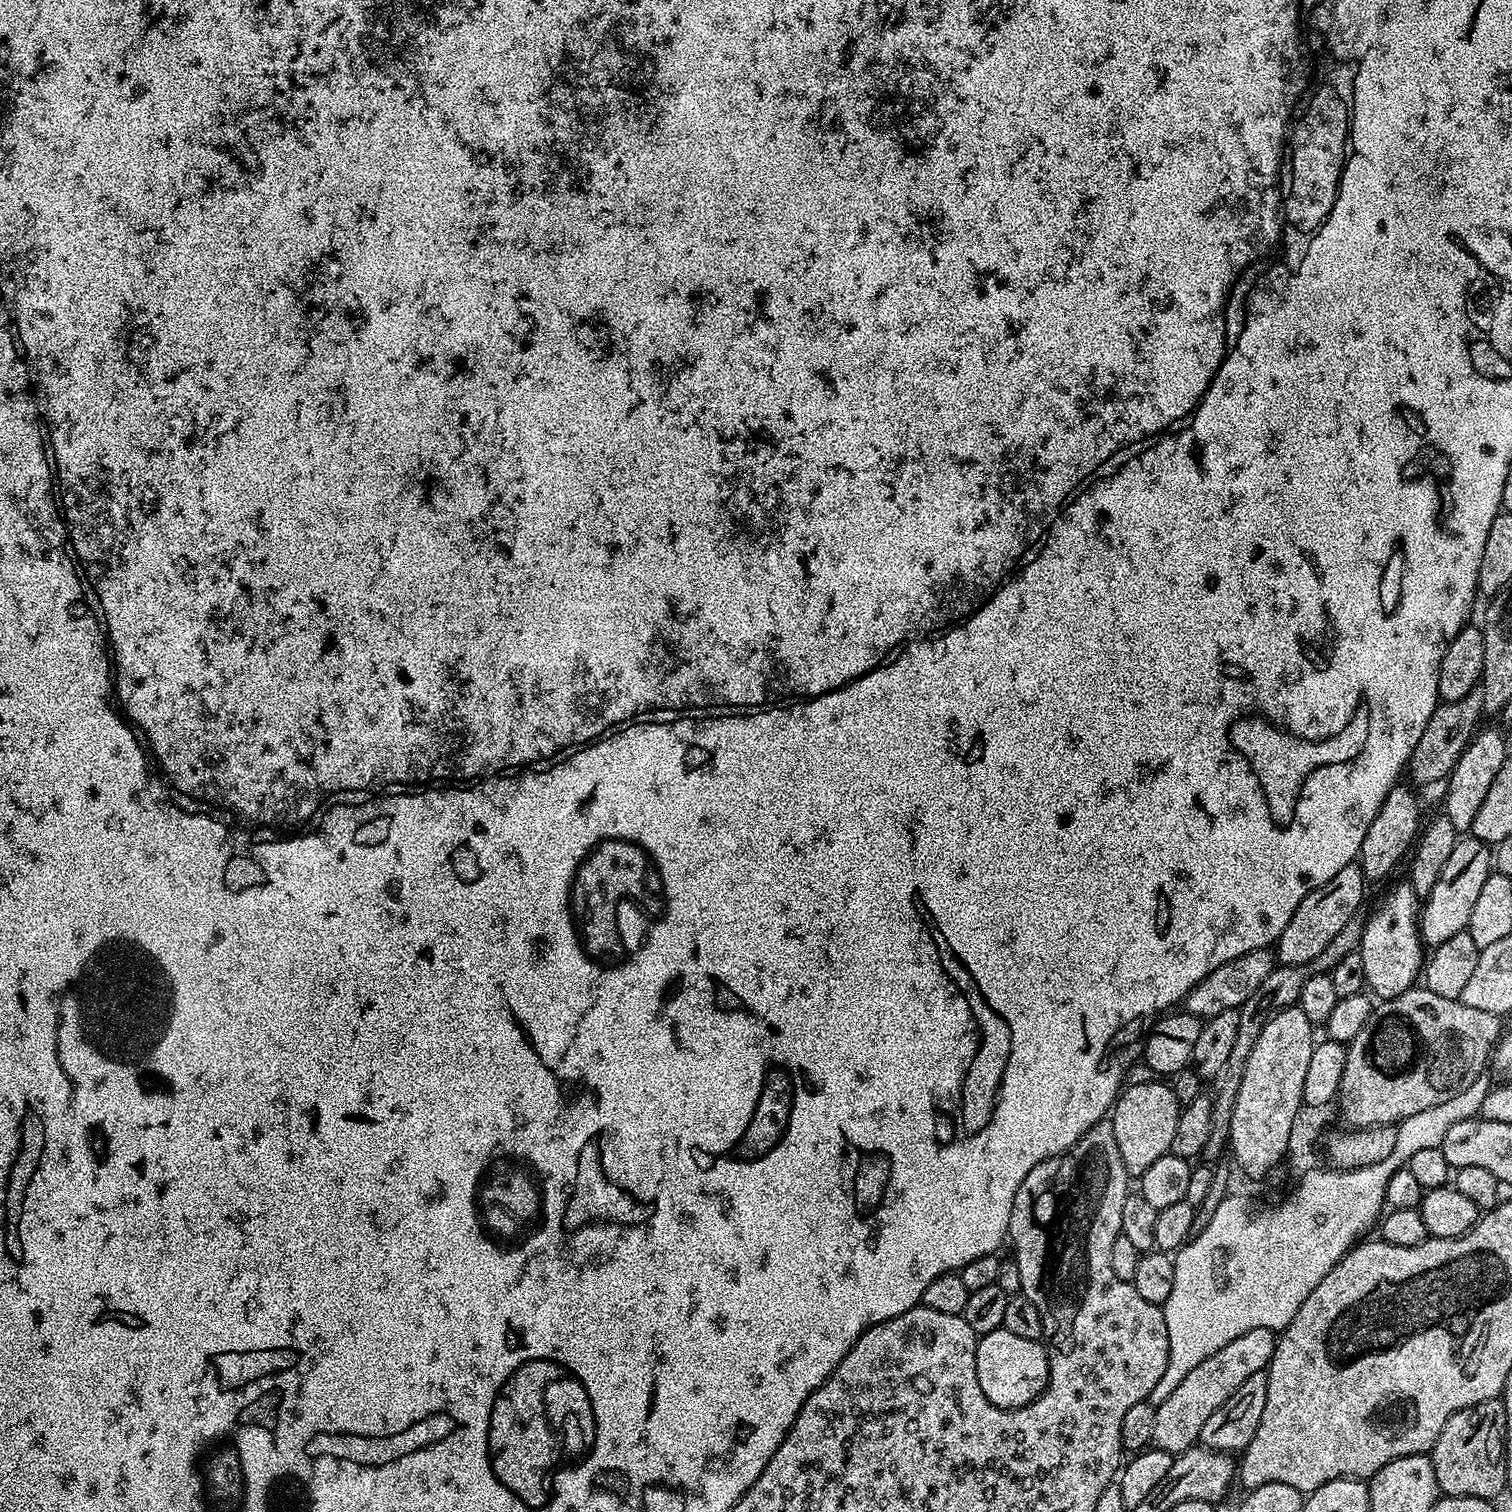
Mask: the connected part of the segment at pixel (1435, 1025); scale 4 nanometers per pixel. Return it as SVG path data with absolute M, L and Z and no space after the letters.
M1414 986L1394 998L1380 1000L1373 1007L1366 1026L1362 1026L1362 1030L1358 1030L1358 1038L1354 1038L1351 1044L1347 1045L1346 1070L1342 1070L1342 1082L1340 1083L1340 1095L1338 1097L1340 1112L1344 1115L1345 1122L1348 1123L1345 1125L1349 1129L1373 1128L1383 1124L1395 1126L1400 1121L1410 1118L1410 1114L1418 1114L1422 1110L1427 1110L1429 1106L1439 1106L1441 1102L1447 1102L1450 1098L1454 1098L1454 1094L1460 1093L1461 1090L1466 1090L1466 1086L1470 1086L1470 1082L1474 1082L1479 1076L1485 1075L1492 1048L1495 1047L1496 1041L1502 1035L1500 1024L1502 1024L1502 1020L1499 1016L1486 1014L1486 1010L1474 1010L1474 1006L1466 1006L1460 999L1442 998L1439 994L1434 994L1423 986Z

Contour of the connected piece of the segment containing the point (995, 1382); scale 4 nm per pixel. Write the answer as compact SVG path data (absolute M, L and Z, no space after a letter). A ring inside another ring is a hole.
M1004 1327L976 1341L976 1377L982 1394L999 1408L1021 1408L1038 1398L1048 1387L1048 1349L1040 1340L1018 1338Z

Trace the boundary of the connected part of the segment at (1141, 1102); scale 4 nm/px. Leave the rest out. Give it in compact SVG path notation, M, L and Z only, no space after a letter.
M1148 1078L1141 1084L1129 1083L1116 1098L1110 1113L1110 1123L1114 1130L1114 1138L1118 1141L1118 1150L1122 1153L1122 1162L1126 1166L1129 1177L1139 1178L1146 1169L1154 1163L1157 1158L1169 1155L1174 1142L1174 1129L1178 1126L1180 1117L1180 1103L1171 1083L1160 1078Z

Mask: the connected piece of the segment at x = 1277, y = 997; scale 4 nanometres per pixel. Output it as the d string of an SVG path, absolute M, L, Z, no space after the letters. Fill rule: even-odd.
M1360 914L1350 918L1350 922L1347 922L1346 926L1343 926L1342 930L1331 939L1330 944L1322 950L1322 954L1318 954L1318 958L1314 958L1308 964L1280 964L1263 980L1262 986L1258 986L1258 990L1254 990L1254 994L1250 994L1250 998L1246 998L1246 1002L1238 1010L1240 1017L1238 1018L1238 1035L1234 1041L1234 1050L1230 1050L1228 1066L1224 1069L1222 1079L1219 1081L1219 1083L1221 1082L1220 1089L1212 1096L1212 1133L1204 1147L1203 1155L1205 1157L1216 1156L1223 1148L1225 1151L1226 1145L1229 1143L1230 1118L1234 1114L1238 1086L1242 1086L1246 1058L1250 1058L1250 1050L1254 1050L1254 1042L1258 1042L1258 1034L1262 1034L1266 1022L1270 1022L1272 1015L1281 1012L1283 1008L1299 1005L1302 986L1306 986L1310 977L1319 972L1331 973L1332 968L1338 966L1338 962L1342 962L1342 958L1346 958L1346 954L1359 949L1364 933L1364 921L1365 917Z

